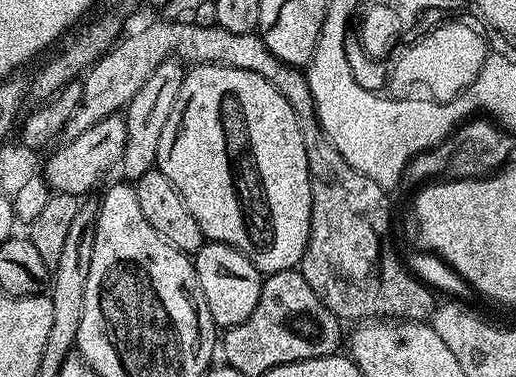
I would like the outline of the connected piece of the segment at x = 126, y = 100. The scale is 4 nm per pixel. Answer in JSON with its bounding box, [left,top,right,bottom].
[65,19,436,323]

